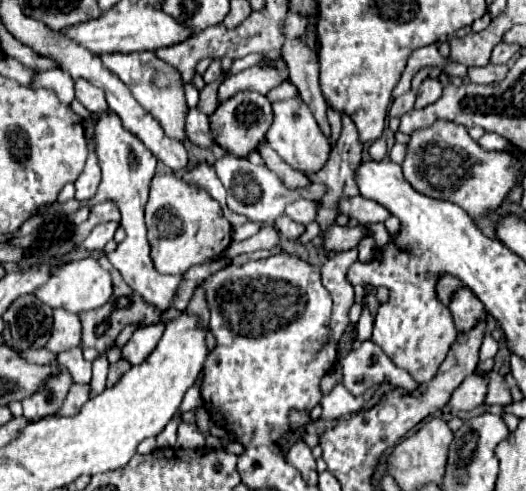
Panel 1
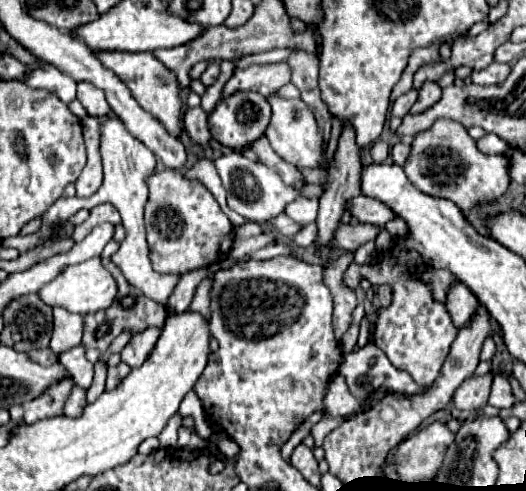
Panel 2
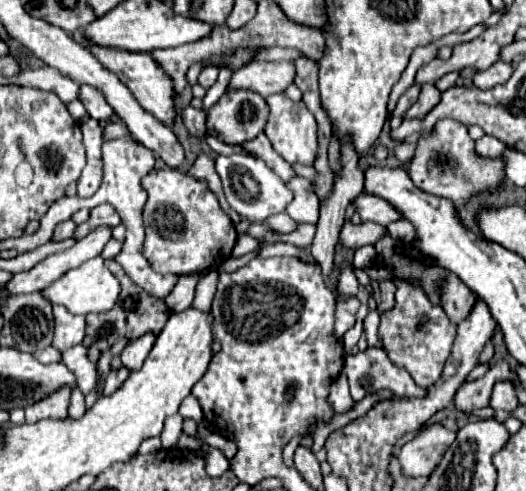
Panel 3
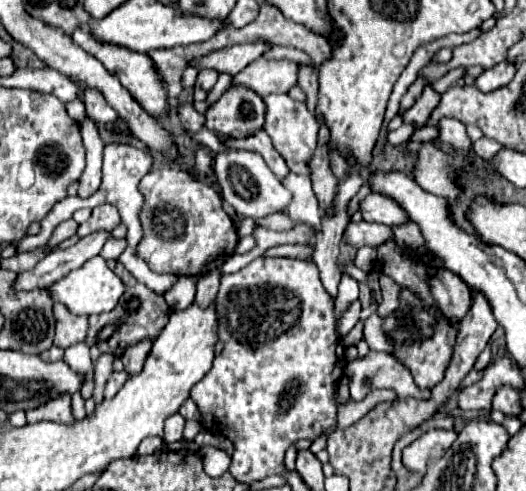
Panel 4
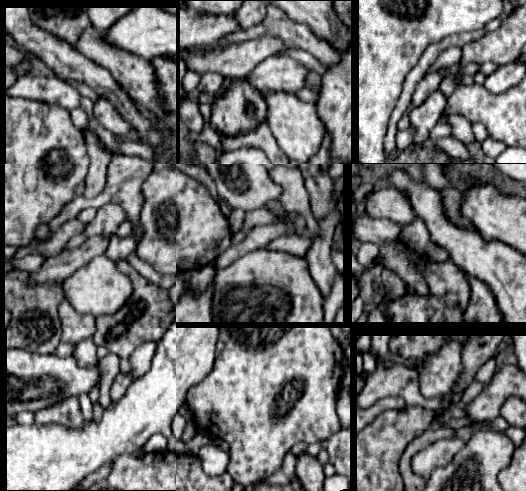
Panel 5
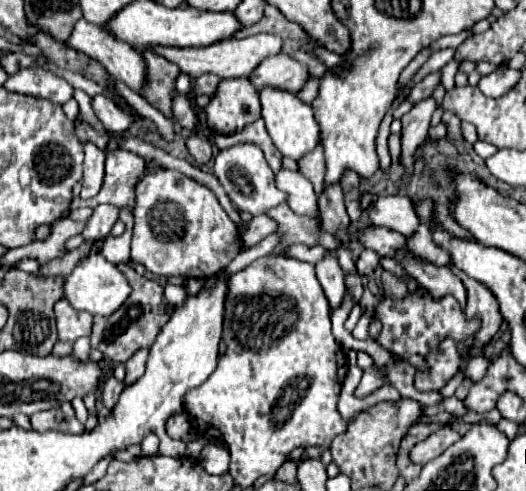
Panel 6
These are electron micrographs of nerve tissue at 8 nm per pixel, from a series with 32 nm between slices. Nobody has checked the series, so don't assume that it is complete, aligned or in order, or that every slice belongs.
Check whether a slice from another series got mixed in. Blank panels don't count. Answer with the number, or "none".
none

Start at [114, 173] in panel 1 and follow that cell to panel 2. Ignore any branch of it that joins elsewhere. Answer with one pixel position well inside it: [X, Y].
[127, 164]

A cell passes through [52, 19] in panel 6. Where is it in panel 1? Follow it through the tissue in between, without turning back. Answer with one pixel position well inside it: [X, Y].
[63, 5]

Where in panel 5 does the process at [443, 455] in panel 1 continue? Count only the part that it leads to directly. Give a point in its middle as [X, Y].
[438, 454]

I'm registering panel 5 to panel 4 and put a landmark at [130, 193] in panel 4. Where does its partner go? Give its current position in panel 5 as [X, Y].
[135, 193]

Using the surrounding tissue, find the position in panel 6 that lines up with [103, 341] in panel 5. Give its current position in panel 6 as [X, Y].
[97, 343]

